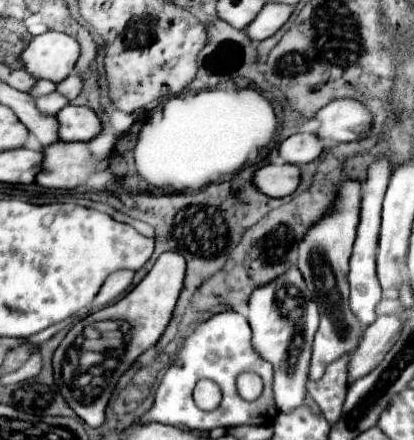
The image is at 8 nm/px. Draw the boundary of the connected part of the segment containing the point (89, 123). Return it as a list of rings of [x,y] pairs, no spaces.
[[[66,105],[56,113],[60,141],[90,141],[102,129],[100,119],[88,107]]]

